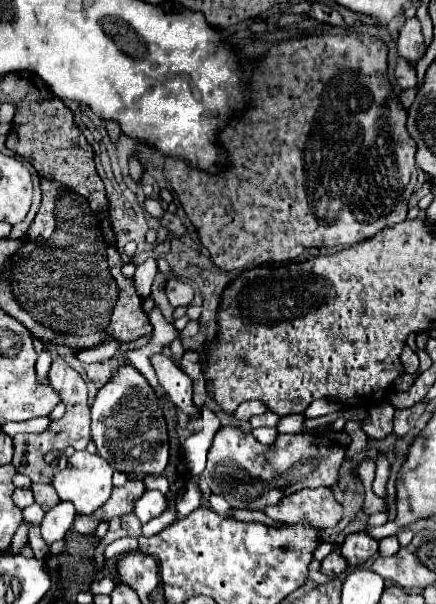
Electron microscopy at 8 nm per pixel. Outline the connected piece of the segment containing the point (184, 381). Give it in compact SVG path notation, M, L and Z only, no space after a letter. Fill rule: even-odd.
M156 354L150 358L156 376L166 390L168 398L190 418L200 418L198 406L192 402L192 380L164 354Z

